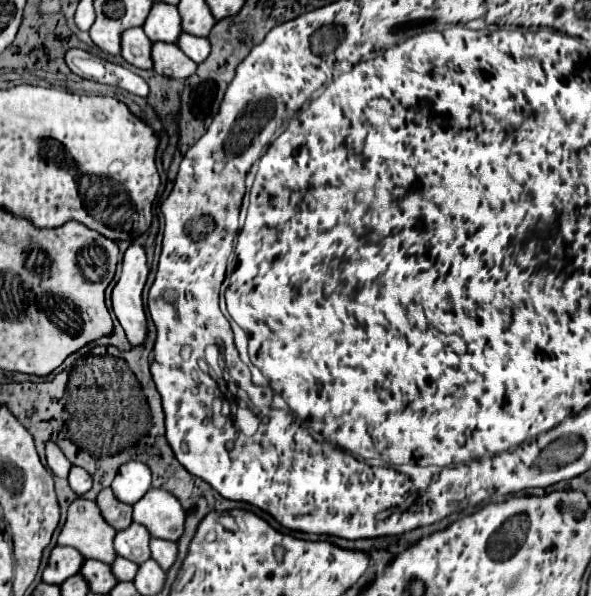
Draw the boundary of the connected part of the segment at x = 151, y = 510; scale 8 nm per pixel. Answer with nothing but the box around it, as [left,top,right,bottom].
[133,489,185,541]

